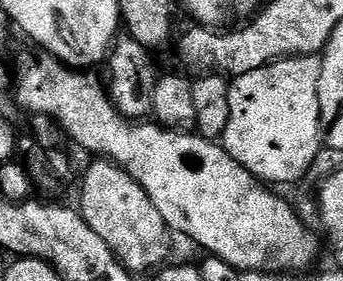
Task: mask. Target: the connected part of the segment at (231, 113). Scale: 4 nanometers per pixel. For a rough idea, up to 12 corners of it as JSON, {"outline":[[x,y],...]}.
{"outline":[[322,60],[230,82],[221,144],[264,183],[308,176]]}

